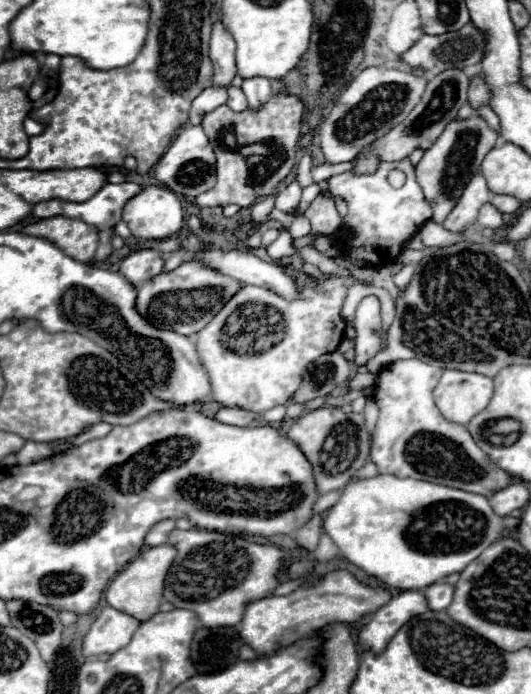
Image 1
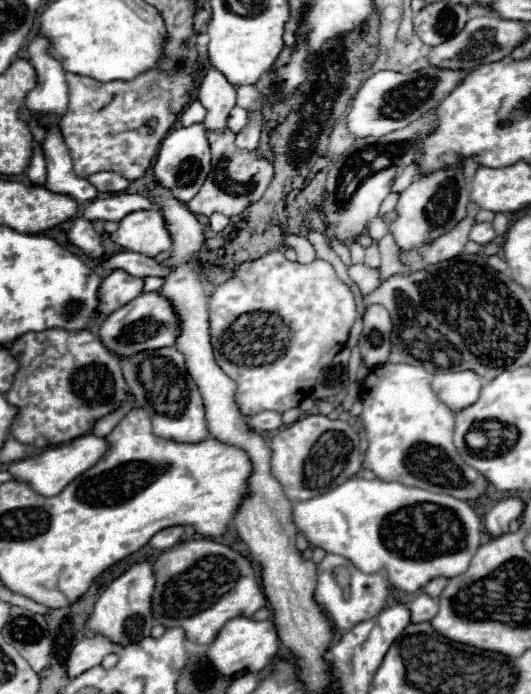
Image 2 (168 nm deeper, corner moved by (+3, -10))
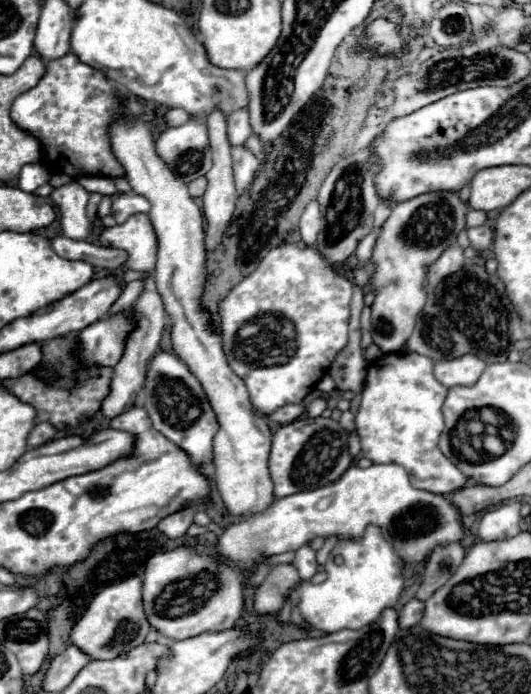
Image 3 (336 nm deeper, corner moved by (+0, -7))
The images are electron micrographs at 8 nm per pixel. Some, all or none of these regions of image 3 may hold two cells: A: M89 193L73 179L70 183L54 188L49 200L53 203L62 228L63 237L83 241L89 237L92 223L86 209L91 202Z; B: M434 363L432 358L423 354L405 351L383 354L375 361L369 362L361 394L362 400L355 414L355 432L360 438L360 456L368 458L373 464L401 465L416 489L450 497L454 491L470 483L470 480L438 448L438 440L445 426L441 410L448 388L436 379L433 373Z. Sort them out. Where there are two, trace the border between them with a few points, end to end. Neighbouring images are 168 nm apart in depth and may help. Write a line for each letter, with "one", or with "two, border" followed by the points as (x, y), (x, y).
A: one
B: one

